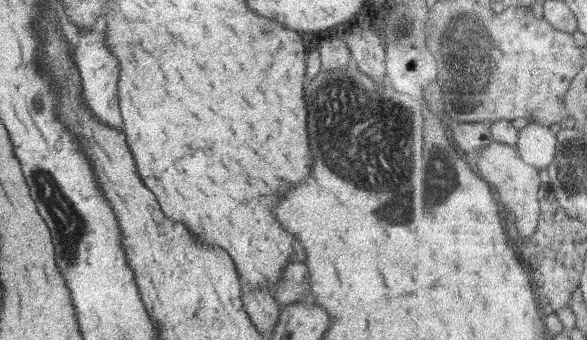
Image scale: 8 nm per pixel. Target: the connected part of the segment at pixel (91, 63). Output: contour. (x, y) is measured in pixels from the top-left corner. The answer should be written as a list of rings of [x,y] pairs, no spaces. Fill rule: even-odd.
[[[93,30],[87,34],[77,34],[77,44],[73,46],[75,50],[75,62],[81,74],[83,82],[83,94],[89,110],[105,124],[113,128],[121,129],[121,112],[117,104],[117,78],[119,78],[119,64],[115,62],[115,56],[109,54],[105,48],[105,34],[101,30]]]

